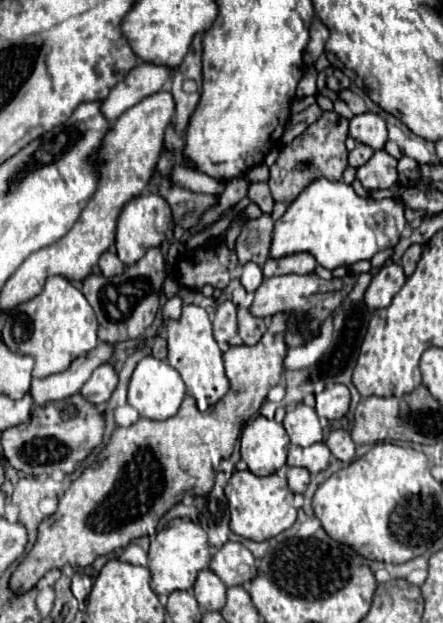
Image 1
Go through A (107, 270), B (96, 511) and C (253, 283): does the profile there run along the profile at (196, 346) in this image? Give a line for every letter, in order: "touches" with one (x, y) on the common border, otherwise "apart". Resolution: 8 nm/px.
A: apart
B: touches (222, 396)
C: apart

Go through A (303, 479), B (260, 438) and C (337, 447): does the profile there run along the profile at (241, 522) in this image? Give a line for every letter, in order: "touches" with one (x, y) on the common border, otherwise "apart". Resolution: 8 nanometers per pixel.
A: touches (288, 486)
B: touches (258, 475)
C: apart

